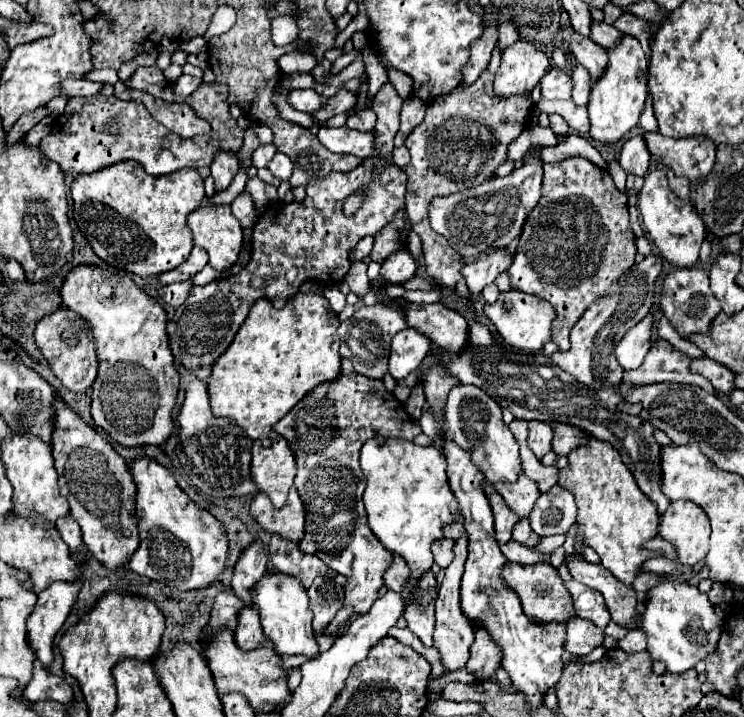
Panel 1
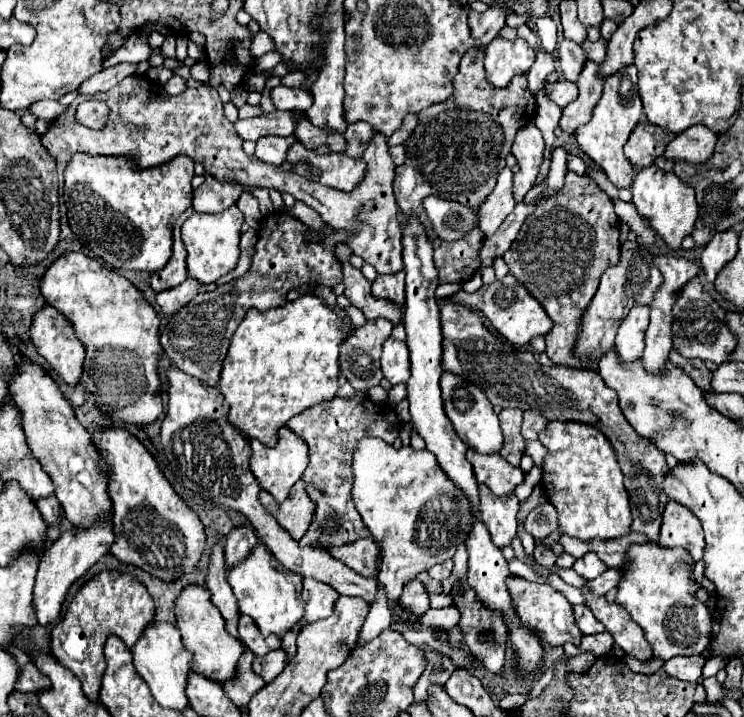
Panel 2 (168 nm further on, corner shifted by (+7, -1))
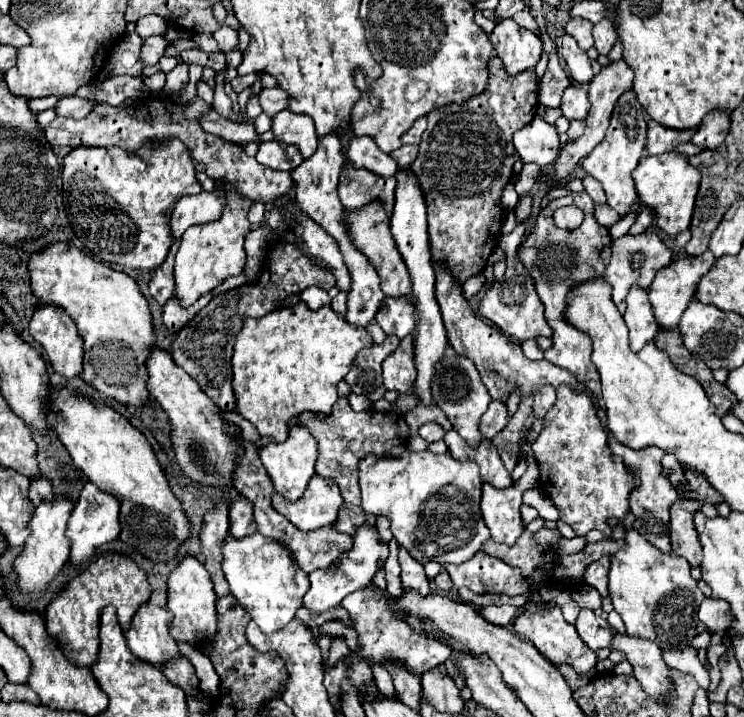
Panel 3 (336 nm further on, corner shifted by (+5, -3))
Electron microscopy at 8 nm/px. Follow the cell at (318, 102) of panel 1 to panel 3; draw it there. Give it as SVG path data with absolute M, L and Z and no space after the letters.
M264 88L264 90L260 92L258 100L260 100L262 112L268 114L268 116L274 116L274 114L278 114L280 110L286 108L288 96L286 96L286 92L280 90L280 88L268 88L268 90Z

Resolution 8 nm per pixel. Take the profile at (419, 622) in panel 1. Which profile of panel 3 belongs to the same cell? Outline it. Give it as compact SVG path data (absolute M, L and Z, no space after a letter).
M398 548L398 564L402 568L402 586L404 588L412 588L416 592L420 592L422 596L430 594L428 588L428 578L424 574L424 566L418 564L404 548Z

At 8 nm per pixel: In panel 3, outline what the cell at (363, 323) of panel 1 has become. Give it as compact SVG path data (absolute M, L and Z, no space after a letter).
M388 336L384 344L374 344L358 354L344 378L354 394L368 396L382 386L382 362L386 360L386 356L390 356L390 352L394 352L394 348L398 348L398 342L398 338Z

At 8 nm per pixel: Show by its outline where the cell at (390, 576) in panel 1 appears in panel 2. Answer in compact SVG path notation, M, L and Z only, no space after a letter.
M364 538L340 548L332 548L330 554L334 558L340 558L346 566L356 570L358 574L364 574L364 578L376 578L378 574L378 566L376 566L378 546L372 538Z

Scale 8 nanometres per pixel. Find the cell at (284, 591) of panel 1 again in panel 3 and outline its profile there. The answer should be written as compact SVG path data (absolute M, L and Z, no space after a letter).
M228 532L222 546L222 558L222 570L230 584L230 592L266 634L276 632L294 620L308 590L308 574L294 564L294 558L286 548L282 548L282 544L262 536L260 532L240 540Z

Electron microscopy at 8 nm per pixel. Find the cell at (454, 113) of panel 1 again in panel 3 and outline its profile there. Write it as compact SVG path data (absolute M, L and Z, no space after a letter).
M496 56L490 60L490 80L488 88L482 94L462 104L450 104L446 108L438 108L436 112L428 114L428 128L420 142L418 160L410 168L418 176L428 204L428 238L432 256L436 260L444 260L448 270L456 276L460 284L466 282L470 276L482 274L488 256L500 242L502 220L504 220L504 206L500 204L500 198L504 186L512 178L512 166L520 158L512 146L512 134L518 128L524 128L534 118L536 108L538 108L536 68L510 76L502 68L502 60L498 60Z

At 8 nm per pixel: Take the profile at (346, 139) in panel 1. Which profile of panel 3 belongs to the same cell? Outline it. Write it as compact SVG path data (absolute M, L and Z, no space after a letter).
M282 110L272 118L270 130L274 132L274 140L296 146L304 158L310 158L316 150L316 132L310 116Z

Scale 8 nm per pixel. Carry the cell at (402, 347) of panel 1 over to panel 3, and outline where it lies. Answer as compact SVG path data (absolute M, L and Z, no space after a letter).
M408 334L404 340L400 340L398 350L382 364L382 378L386 390L402 394L414 384L414 376L414 336Z

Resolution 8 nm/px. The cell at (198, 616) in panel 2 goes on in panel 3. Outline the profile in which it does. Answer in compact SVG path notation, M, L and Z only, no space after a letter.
M188 554L168 578L168 610L174 614L170 634L176 642L190 642L198 646L196 636L212 636L216 630L216 592L212 588L210 574L192 554Z

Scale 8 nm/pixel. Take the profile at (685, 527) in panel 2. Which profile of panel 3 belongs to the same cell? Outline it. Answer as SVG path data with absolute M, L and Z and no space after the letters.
M678 500L670 508L670 538L672 554L684 558L692 568L702 562L702 546L698 542L698 532L694 528L694 512L704 512L706 516L718 516L716 508L698 500Z

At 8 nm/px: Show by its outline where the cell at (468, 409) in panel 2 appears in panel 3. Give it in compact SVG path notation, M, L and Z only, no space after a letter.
M446 348L442 360L438 360L438 368L434 374L434 382L430 384L432 394L434 394L434 404L438 408L442 408L442 412L446 414L446 418L452 422L454 430L472 446L478 446L484 438L478 432L478 422L480 416L486 412L488 404L490 404L490 394L486 390L486 386L480 380L480 374L474 366L474 362L470 358L458 356L454 352L454 348Z

